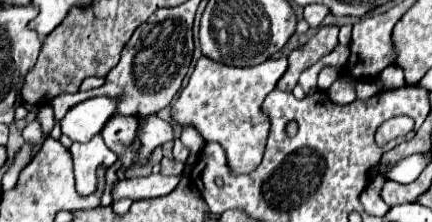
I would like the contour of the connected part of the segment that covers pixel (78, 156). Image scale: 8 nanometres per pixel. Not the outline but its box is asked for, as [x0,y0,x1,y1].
[69,135,117,195]

